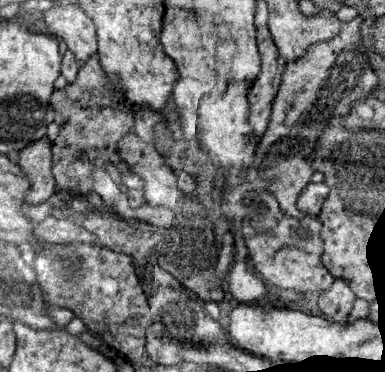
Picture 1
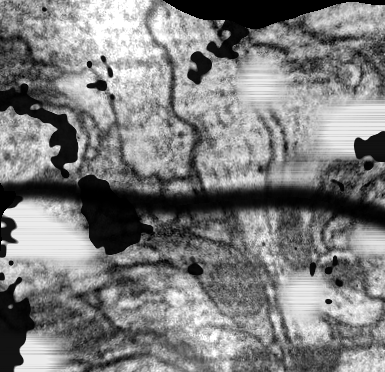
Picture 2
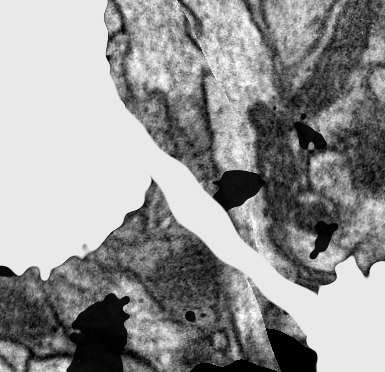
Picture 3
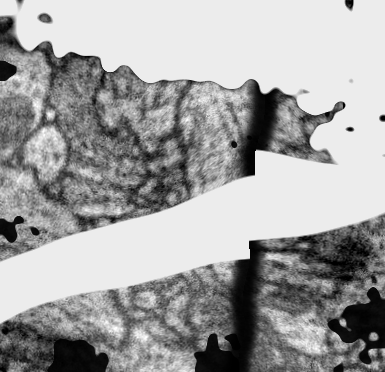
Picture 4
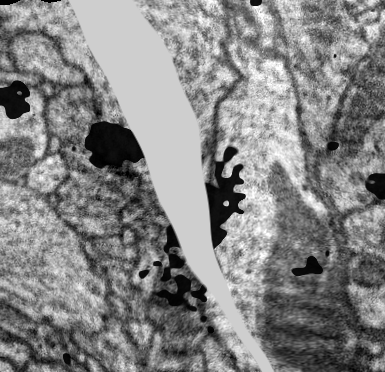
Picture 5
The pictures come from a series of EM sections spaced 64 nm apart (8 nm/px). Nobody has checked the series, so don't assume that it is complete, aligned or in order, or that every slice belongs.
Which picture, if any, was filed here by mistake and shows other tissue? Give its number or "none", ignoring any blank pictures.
none

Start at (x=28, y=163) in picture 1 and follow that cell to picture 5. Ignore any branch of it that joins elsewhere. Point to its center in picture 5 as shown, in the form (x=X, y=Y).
(x=45, y=175)

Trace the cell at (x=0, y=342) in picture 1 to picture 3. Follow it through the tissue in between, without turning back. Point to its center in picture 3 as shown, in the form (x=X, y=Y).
(x=18, y=356)

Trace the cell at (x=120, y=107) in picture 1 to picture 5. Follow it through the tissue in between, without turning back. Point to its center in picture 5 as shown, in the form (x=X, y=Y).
(x=88, y=199)

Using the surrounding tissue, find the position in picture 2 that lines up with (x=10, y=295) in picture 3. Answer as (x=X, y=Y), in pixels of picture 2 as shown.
(x=57, y=321)

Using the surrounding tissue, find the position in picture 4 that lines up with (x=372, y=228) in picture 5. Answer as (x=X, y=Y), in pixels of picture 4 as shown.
(x=290, y=264)

